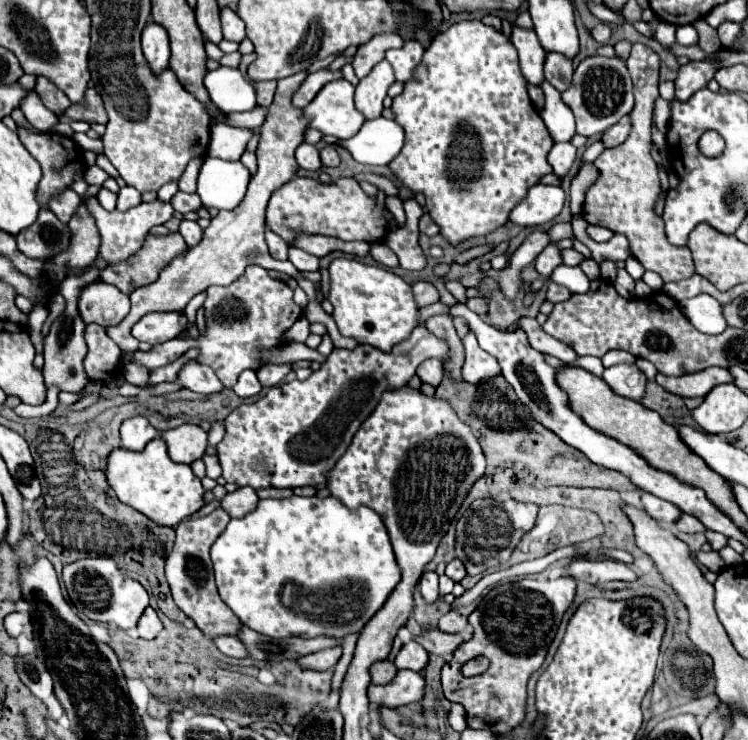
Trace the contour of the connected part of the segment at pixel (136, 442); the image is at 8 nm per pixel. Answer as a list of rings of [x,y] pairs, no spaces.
[[[136,415],[136,417],[130,417],[122,423],[120,435],[122,435],[124,449],[142,451],[148,441],[160,437],[160,431],[156,431],[156,427],[152,427],[148,419],[144,419],[142,415]]]

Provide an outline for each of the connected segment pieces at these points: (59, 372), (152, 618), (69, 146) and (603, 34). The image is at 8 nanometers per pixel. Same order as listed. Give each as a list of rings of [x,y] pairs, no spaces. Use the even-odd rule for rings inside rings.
[[[94,261],[94,269],[84,273],[84,275],[68,275],[62,283],[60,283],[60,293],[64,295],[66,299],[66,309],[64,313],[52,323],[50,327],[50,333],[46,335],[44,339],[44,385],[46,387],[58,387],[60,391],[70,391],[70,393],[78,393],[84,389],[84,385],[90,381],[86,371],[84,371],[84,365],[82,365],[82,359],[86,355],[86,341],[84,341],[84,321],[80,319],[78,315],[78,295],[80,295],[80,287],[82,285],[88,285],[92,281],[98,279],[98,271],[104,269],[106,263],[104,261]]]
[[[152,607],[144,609],[144,613],[136,625],[136,631],[142,639],[154,639],[162,631],[162,623],[160,623],[160,619]]]
[[[18,125],[18,137],[24,143],[24,147],[38,159],[40,167],[44,169],[44,179],[40,181],[36,197],[38,197],[38,203],[42,207],[48,207],[50,199],[56,197],[58,193],[62,193],[66,187],[72,187],[76,175],[84,171],[82,149],[78,149],[76,141],[72,141],[70,137],[64,137],[64,135],[58,135],[58,133],[48,133],[48,131],[36,133],[36,131],[20,127],[20,125]]]
[[[598,23],[598,25],[590,31],[590,35],[592,35],[594,41],[598,41],[598,43],[608,43],[610,37],[612,37],[612,29],[610,29],[606,23]]]

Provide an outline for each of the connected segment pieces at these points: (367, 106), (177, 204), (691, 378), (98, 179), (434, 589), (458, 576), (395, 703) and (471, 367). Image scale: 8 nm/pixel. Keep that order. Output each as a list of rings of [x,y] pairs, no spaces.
[[[380,61],[376,63],[376,67],[370,71],[370,75],[366,75],[364,79],[360,79],[360,83],[356,85],[356,97],[354,103],[358,107],[358,111],[366,117],[366,119],[376,119],[382,113],[382,101],[386,97],[388,87],[394,83],[394,71],[390,67],[390,63]]]
[[[178,191],[174,197],[172,197],[172,207],[180,213],[188,213],[188,211],[196,211],[198,207],[202,207],[202,201],[196,193],[184,193],[184,191]]]
[[[710,367],[704,371],[680,375],[680,377],[664,377],[658,373],[656,383],[660,383],[660,387],[664,387],[666,391],[672,391],[674,395],[680,395],[680,397],[704,397],[716,385],[732,383],[732,377],[730,377],[728,369]]]
[[[92,165],[92,167],[88,167],[88,169],[86,169],[84,179],[88,181],[88,185],[98,185],[98,187],[100,187],[100,185],[102,185],[102,181],[104,181],[104,179],[102,179],[102,175],[104,175],[104,179],[106,179],[106,175],[108,175],[108,173],[106,173],[106,171],[102,171],[98,165]]]
[[[424,571],[424,575],[420,577],[420,593],[426,601],[436,601],[438,599],[438,573],[436,571]]]
[[[452,559],[448,565],[446,565],[446,575],[452,577],[454,581],[462,581],[466,577],[466,569],[464,565],[460,563],[460,559]]]
[[[400,669],[392,683],[386,683],[386,685],[372,683],[368,687],[370,705],[376,705],[376,707],[396,709],[400,705],[420,701],[422,697],[424,697],[424,679],[416,671]]]
[[[472,331],[462,339],[462,343],[464,343],[464,349],[466,349],[462,377],[466,381],[480,383],[480,381],[488,381],[488,379],[492,379],[500,373],[498,361],[492,355],[488,355],[486,351],[480,349]]]

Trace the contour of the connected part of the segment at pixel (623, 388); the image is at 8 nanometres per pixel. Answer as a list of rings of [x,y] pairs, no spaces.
[[[614,365],[610,369],[604,369],[602,379],[612,387],[612,391],[620,397],[628,397],[638,401],[646,387],[644,373],[638,371],[636,365]]]

